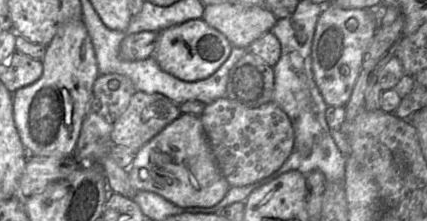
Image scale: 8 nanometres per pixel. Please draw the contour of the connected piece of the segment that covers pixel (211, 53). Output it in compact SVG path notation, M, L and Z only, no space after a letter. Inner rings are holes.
M202 18L191 19L159 32L153 57L167 73L183 81L196 81L213 74L228 58L232 45Z

